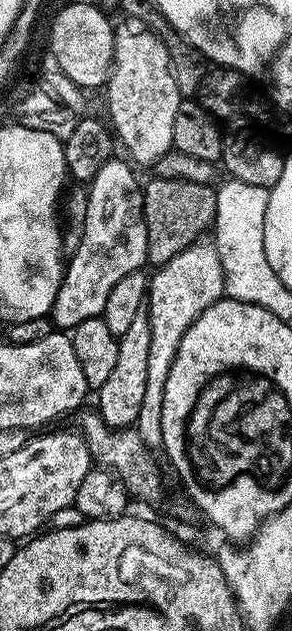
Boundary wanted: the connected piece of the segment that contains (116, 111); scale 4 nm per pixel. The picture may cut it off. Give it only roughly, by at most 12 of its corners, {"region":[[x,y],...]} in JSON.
{"region":[[115,26],[107,120],[137,166],[172,149],[182,98],[166,43]]}

